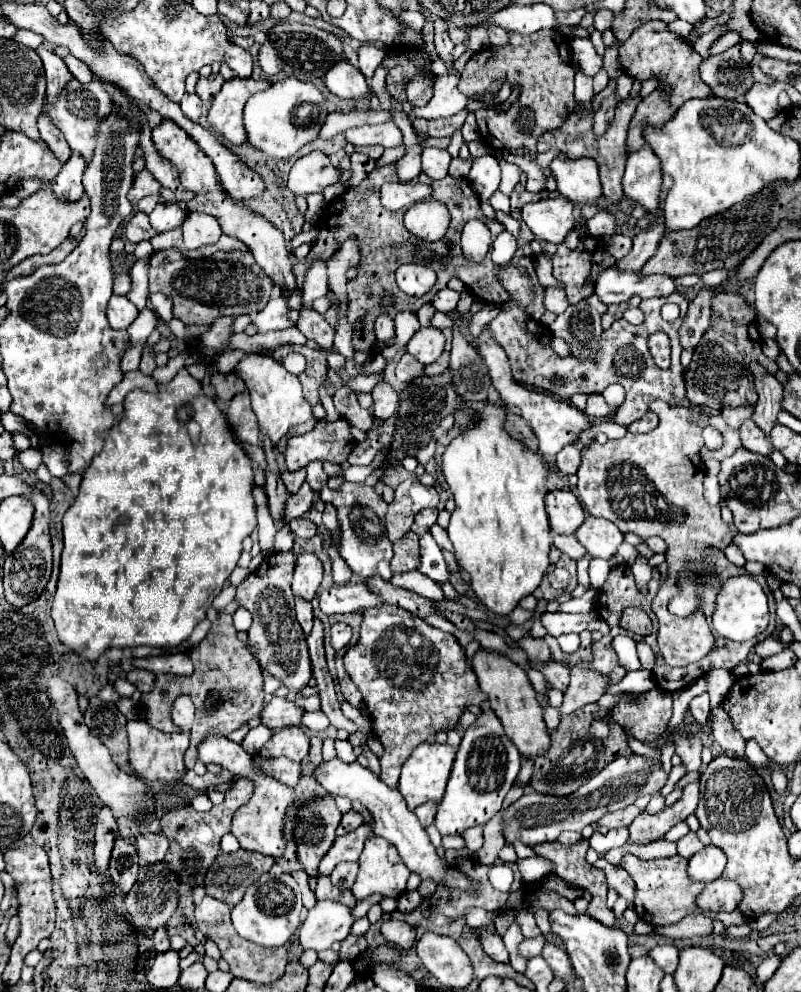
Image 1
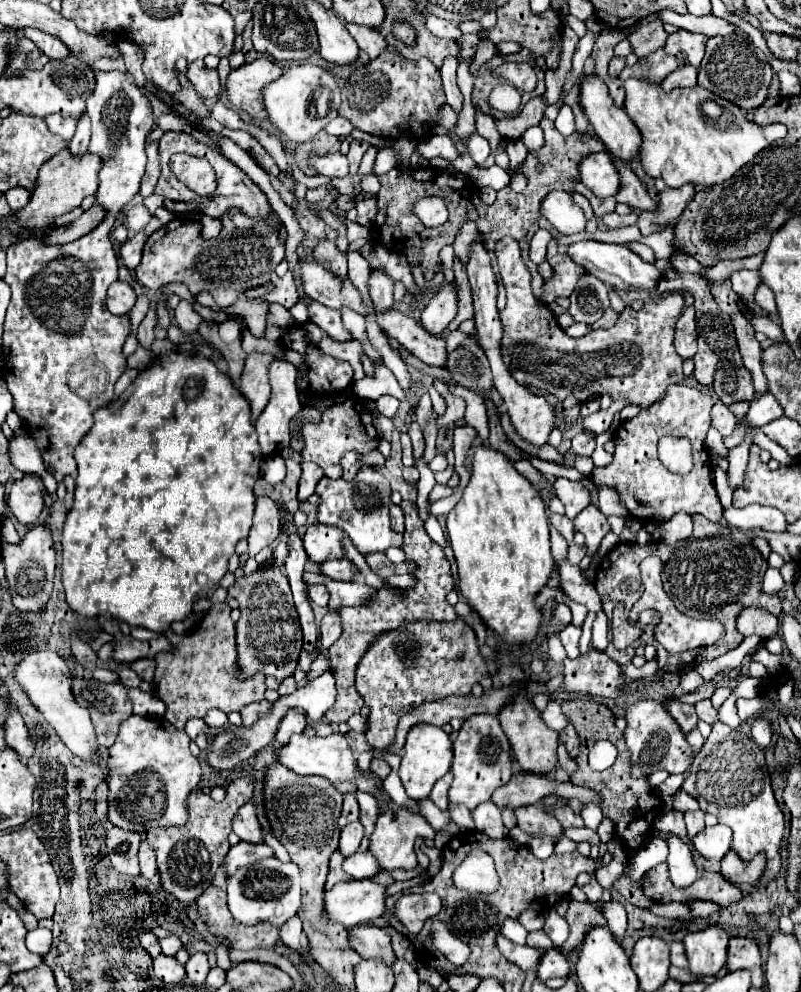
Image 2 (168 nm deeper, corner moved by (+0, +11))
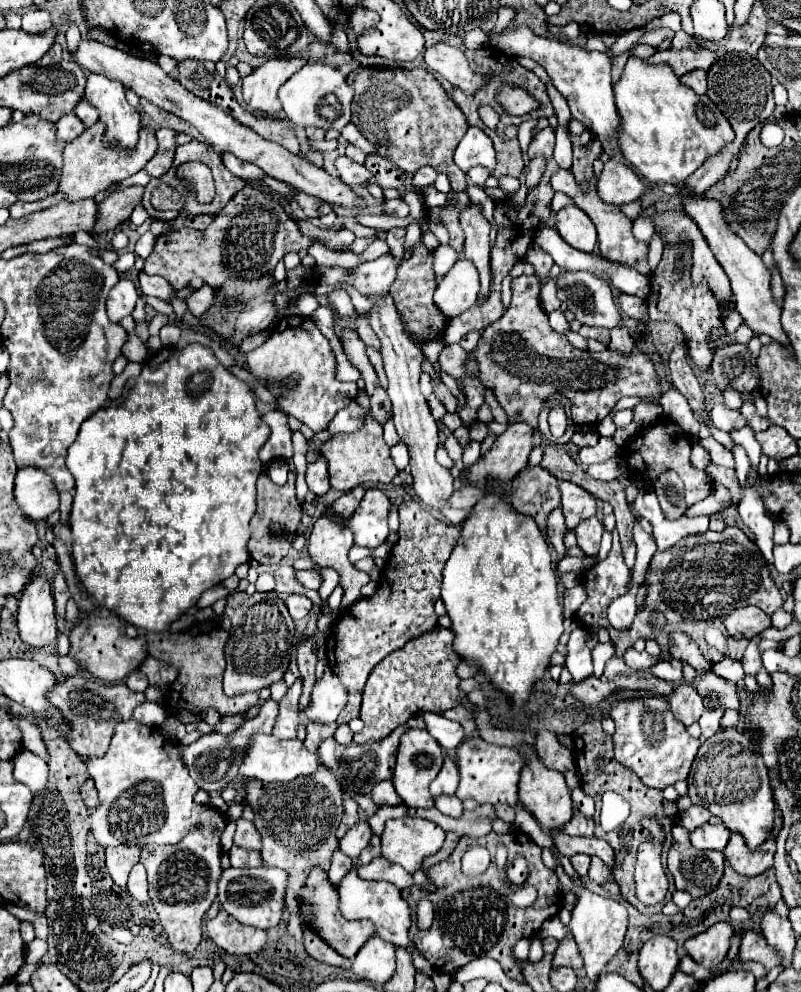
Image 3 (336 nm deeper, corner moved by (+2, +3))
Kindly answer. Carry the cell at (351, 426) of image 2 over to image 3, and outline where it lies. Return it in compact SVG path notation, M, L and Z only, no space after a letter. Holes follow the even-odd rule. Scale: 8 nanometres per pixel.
M366 417L364 425L354 433L336 433L322 443L320 455L328 461L330 487L350 491L360 483L390 483L398 469L390 459L390 447L382 439L382 425L374 417Z

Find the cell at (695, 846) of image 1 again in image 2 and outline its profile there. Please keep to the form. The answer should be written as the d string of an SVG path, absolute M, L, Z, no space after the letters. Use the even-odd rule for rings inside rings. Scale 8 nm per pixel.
M702 809L686 811L684 817L686 817L686 827L688 827L690 837L694 837L694 833L700 833L704 829L704 811Z

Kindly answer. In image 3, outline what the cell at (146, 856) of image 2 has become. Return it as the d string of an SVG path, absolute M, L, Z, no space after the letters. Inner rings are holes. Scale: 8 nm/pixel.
M136 863L130 871L130 879L128 879L128 891L140 901L146 903L148 901L148 881L146 881L146 869L142 863Z

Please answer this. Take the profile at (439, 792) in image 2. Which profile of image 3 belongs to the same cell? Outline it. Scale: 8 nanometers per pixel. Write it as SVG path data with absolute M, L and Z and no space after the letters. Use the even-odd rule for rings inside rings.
M446 757L438 777L430 783L430 793L432 793L434 799L438 799L440 795L454 795L456 787L458 787L458 769L456 769L456 763L450 757Z

